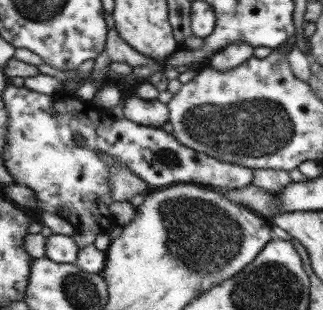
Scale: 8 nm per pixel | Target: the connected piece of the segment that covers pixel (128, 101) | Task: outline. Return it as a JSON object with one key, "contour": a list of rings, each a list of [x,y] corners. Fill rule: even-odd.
{"contour":[[[134,94],[123,97],[121,105],[123,105],[124,119],[132,123],[159,128],[169,121],[166,105],[157,100],[143,101]]]}

